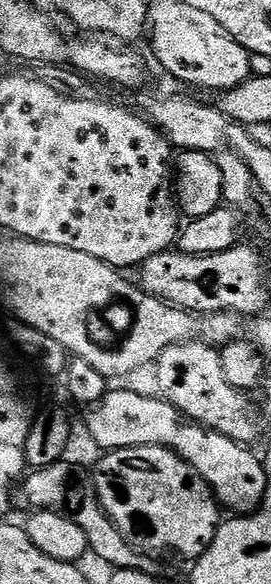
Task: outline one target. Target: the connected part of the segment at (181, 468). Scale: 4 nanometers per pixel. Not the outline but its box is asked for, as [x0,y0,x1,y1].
[93,446,222,562]

